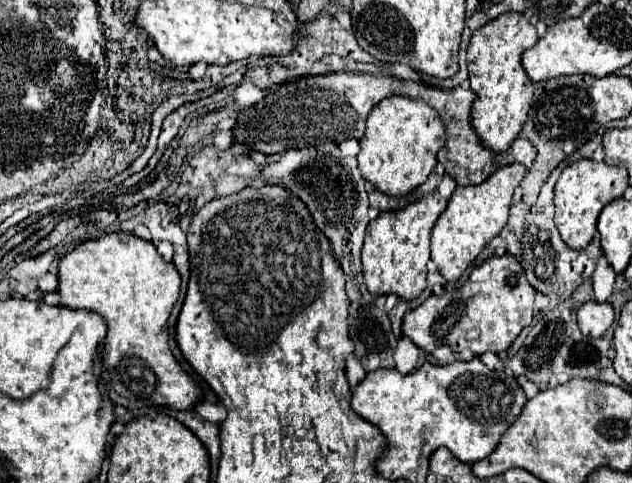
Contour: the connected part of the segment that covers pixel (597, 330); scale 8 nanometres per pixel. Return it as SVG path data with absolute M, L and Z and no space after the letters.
M586 302L580 306L578 310L578 326L582 330L582 334L592 336L592 338L600 338L606 334L606 330L612 326L614 322L614 308L604 302Z

